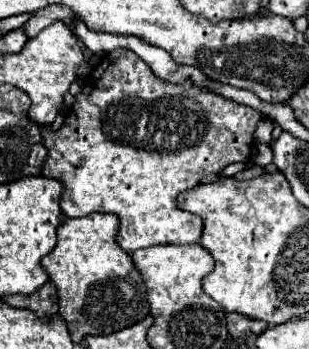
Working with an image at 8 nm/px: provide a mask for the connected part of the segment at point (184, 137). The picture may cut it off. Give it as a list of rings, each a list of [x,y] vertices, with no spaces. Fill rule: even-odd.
[[[129,49],[109,51],[85,79],[61,129],[51,131],[41,127],[43,143],[49,151],[43,177],[63,181],[63,213],[67,217],[115,213],[121,221],[119,245],[129,253],[157,243],[199,243],[203,221],[199,215],[181,211],[177,195],[187,189],[187,183],[199,183],[201,173],[219,173],[231,163],[249,161],[253,131],[261,121],[259,111],[205,91],[209,89],[193,85],[185,89],[183,85],[159,79],[151,67]]]

